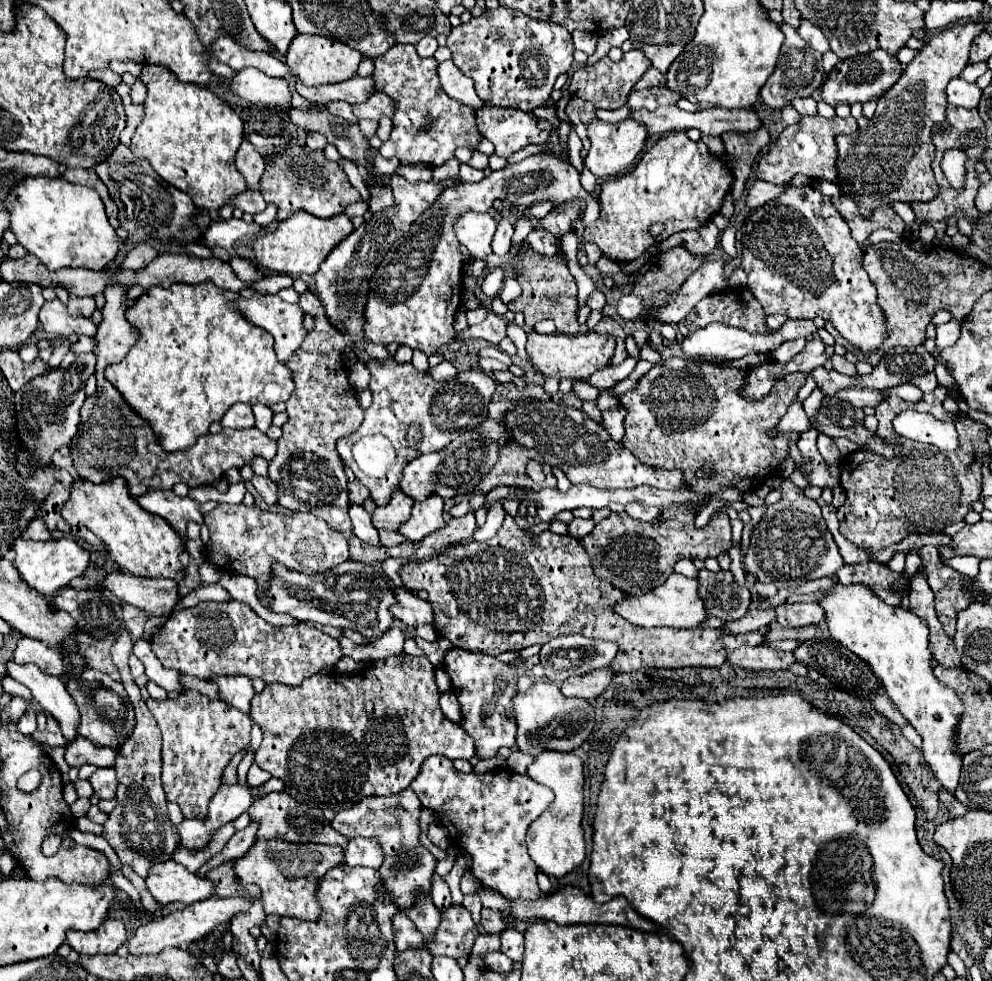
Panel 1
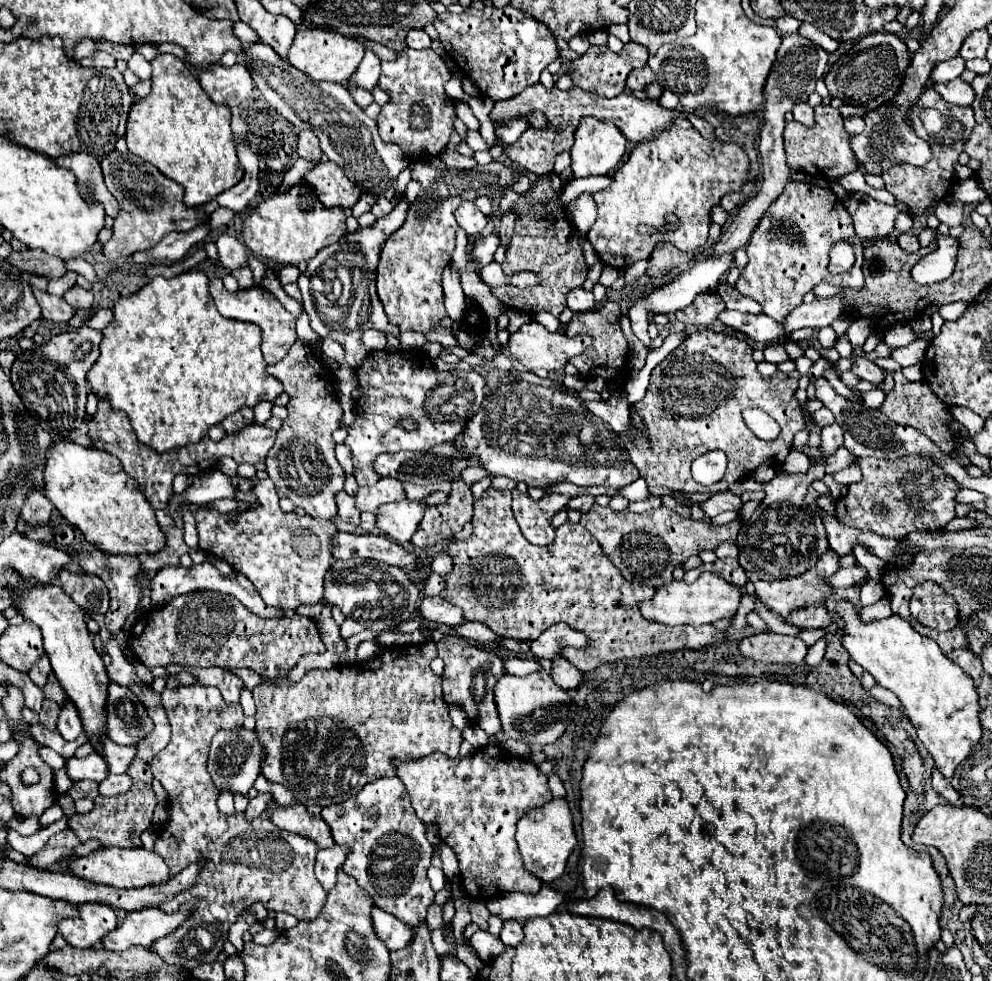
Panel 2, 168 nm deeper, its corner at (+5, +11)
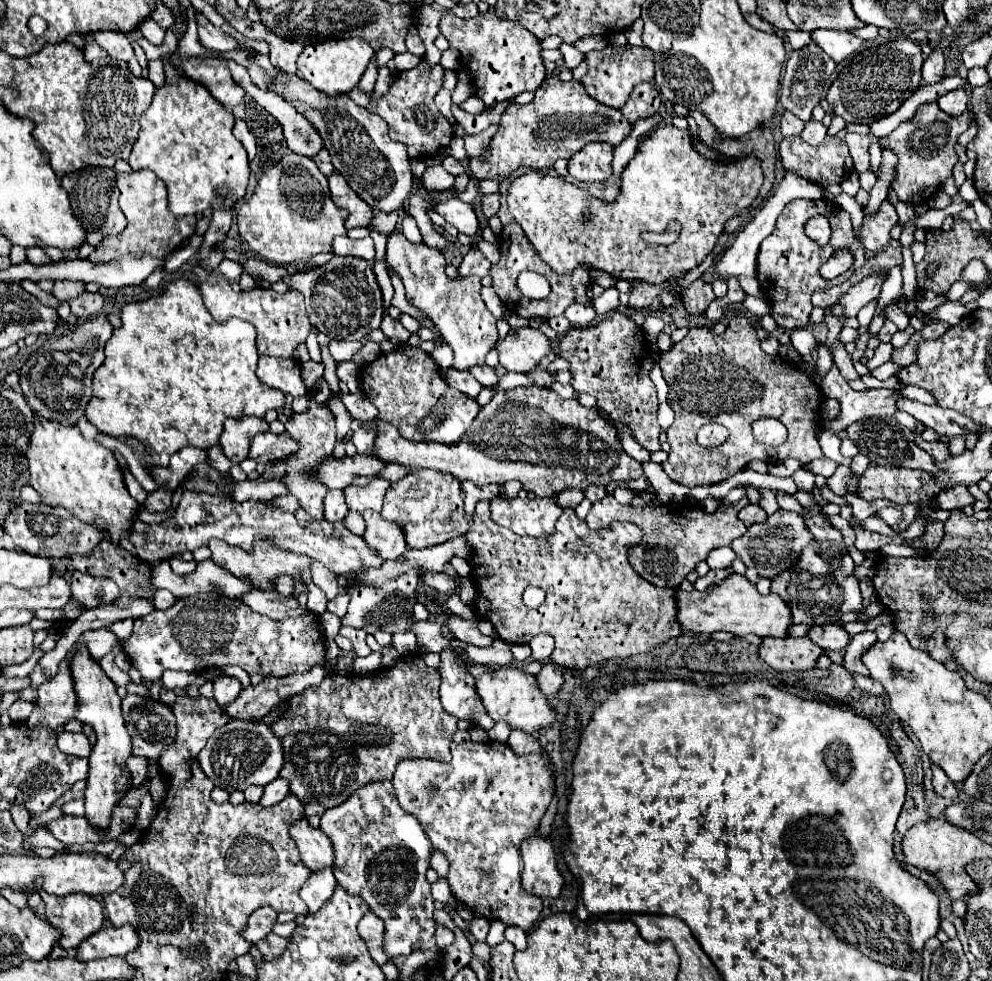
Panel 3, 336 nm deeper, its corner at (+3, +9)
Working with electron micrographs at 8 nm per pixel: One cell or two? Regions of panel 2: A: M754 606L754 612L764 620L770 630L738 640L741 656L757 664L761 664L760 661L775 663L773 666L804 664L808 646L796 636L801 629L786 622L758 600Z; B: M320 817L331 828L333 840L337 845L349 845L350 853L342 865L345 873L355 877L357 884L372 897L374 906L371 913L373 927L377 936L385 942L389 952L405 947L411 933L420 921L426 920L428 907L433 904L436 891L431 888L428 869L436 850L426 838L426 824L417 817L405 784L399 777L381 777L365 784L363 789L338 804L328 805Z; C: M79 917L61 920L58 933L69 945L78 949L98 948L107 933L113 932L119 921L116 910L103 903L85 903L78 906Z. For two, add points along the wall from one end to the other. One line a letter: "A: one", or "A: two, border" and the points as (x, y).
A: two, border (769, 631), (783, 634), (796, 636)
B: two, border (373, 906), (378, 906), (390, 912), (412, 929)
C: one

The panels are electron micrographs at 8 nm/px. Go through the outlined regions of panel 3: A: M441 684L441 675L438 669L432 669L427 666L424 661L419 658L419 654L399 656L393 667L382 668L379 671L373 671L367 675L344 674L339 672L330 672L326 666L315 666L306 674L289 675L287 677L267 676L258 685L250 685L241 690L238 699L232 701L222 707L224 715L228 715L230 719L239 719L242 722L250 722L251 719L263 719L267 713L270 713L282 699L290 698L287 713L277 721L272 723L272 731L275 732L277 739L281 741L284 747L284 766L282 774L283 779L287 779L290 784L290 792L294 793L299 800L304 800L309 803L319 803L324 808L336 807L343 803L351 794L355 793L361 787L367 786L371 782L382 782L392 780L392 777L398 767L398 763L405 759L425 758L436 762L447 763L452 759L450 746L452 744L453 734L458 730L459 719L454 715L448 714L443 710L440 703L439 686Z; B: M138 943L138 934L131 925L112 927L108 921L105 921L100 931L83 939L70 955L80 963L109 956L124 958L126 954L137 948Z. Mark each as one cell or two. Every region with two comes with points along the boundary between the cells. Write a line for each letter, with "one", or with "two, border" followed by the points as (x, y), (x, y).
A: two, border (330, 672), (315, 686), (309, 686), (305, 690), (289, 697)
B: one

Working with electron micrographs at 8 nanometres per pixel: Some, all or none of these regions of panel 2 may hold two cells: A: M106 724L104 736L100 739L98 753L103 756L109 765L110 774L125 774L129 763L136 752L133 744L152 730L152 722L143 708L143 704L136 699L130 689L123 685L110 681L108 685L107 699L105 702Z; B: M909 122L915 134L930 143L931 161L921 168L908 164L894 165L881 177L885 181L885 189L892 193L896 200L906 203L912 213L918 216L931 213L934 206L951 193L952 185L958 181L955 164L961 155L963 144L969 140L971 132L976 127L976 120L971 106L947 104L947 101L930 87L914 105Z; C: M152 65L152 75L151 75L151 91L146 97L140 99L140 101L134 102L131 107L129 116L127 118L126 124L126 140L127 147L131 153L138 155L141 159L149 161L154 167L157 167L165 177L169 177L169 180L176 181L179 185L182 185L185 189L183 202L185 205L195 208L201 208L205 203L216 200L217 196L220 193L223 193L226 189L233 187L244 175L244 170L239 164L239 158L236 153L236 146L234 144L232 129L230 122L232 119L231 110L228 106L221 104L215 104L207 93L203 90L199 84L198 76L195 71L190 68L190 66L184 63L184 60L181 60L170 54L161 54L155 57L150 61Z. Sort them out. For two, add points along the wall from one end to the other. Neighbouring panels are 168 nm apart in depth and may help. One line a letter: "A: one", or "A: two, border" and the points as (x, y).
A: two, border (105, 735), (119, 744), (132, 745)
B: one
C: one

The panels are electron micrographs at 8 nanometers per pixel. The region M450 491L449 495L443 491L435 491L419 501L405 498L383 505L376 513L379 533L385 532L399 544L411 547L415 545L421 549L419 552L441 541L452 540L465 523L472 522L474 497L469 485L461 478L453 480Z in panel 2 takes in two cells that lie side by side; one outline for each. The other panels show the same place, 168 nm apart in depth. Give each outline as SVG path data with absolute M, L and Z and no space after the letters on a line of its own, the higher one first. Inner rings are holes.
M461 478L455 479L450 491L445 503L427 507L411 537L409 545L419 547L419 552L441 541L452 540L465 523L472 522L474 497L469 485Z
M435 491L419 501L405 498L383 505L376 513L379 533L385 532L395 542L409 545L427 507L445 503L447 496L443 491Z

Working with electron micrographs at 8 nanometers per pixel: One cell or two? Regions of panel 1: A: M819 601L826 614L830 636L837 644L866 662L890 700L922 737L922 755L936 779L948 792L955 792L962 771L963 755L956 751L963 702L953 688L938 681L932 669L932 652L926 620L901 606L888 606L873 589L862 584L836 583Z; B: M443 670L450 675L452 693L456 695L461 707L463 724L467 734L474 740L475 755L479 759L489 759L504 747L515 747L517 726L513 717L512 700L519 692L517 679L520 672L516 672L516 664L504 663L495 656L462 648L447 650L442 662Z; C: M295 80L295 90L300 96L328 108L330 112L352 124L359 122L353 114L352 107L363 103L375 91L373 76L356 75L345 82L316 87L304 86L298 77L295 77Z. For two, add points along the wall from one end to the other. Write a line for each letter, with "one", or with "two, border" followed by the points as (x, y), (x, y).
A: one
B: one
C: two, border (322, 105), (332, 99), (343, 99), (352, 106)

